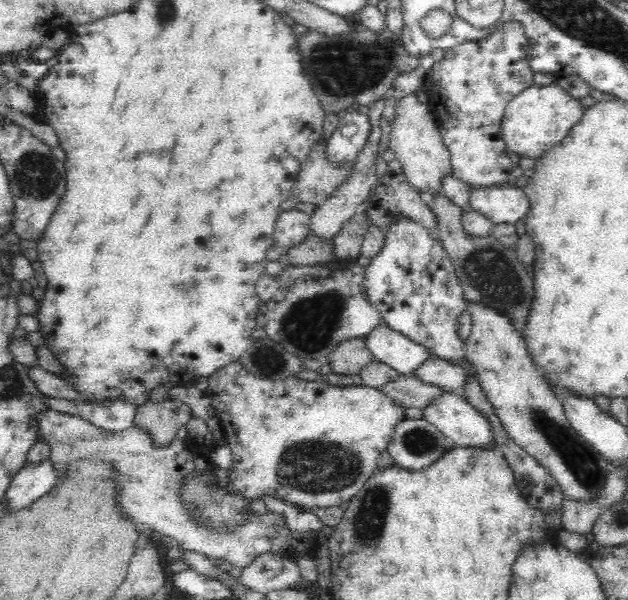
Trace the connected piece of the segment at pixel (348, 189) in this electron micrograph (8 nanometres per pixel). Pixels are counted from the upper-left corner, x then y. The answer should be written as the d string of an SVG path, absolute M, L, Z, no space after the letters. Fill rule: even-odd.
M378 101L373 102L370 105L368 117L371 121L371 132L366 142L366 147L360 151L356 156L353 172L351 178L342 184L340 189L334 194L328 201L324 201L317 207L317 211L311 217L310 230L313 235L320 238L320 240L331 241L331 239L344 227L345 224L361 210L364 202L369 198L369 195L373 191L373 186L377 182L376 176L376 156L378 152L378 143L380 139L380 128L378 127L378 121L380 121L380 115L384 111L384 103Z

